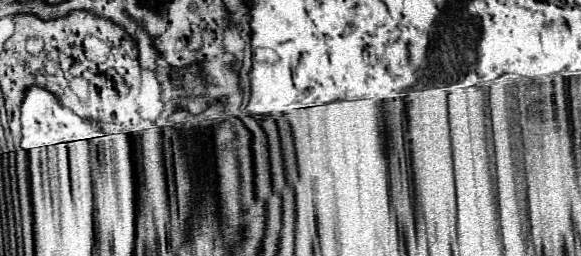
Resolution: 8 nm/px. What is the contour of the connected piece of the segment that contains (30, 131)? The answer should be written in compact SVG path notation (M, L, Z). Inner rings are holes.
M31 87L25 95L25 101L21 105L21 123L23 123L23 141L21 147L25 151L33 149L33 147L47 147L47 145L57 145L63 141L77 141L77 139L85 139L91 141L95 137L101 137L101 129L97 129L95 125L89 125L89 121L77 117L75 113L69 113L69 109L65 109L57 97L53 97L53 93L49 93L47 89L41 87Z

